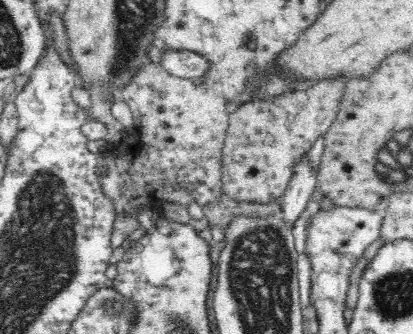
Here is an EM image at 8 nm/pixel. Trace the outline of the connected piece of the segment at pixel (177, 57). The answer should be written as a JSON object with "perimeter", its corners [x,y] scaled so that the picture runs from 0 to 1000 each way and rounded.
{"perimeter":[[[397,150],[392,162],[392,186],[397,210],[416,228],[431,234],[489,234],[494,216],[504,210],[504,186],[499,174],[489,174],[475,156],[421,156],[421,150]]]}

